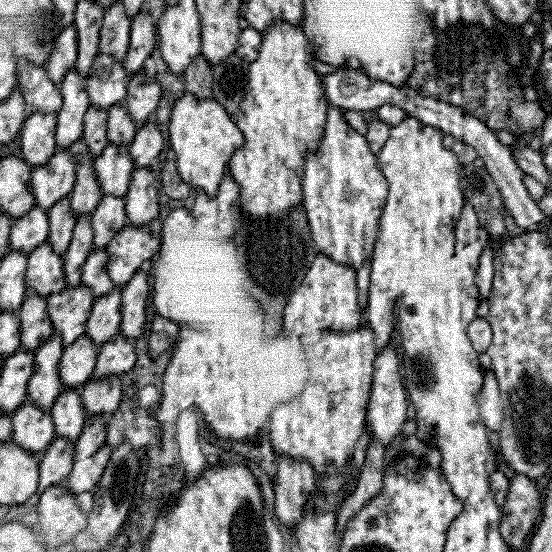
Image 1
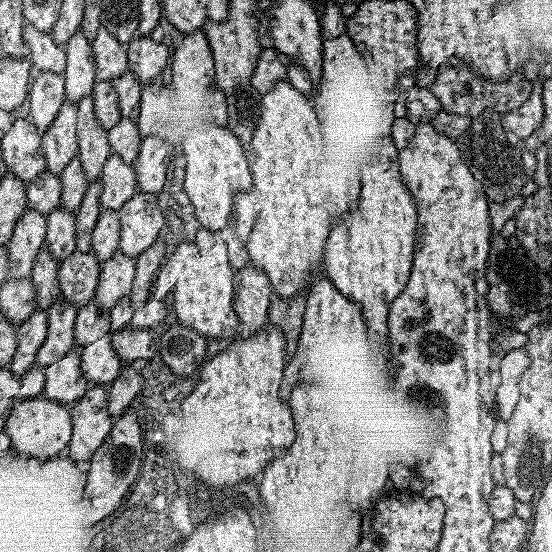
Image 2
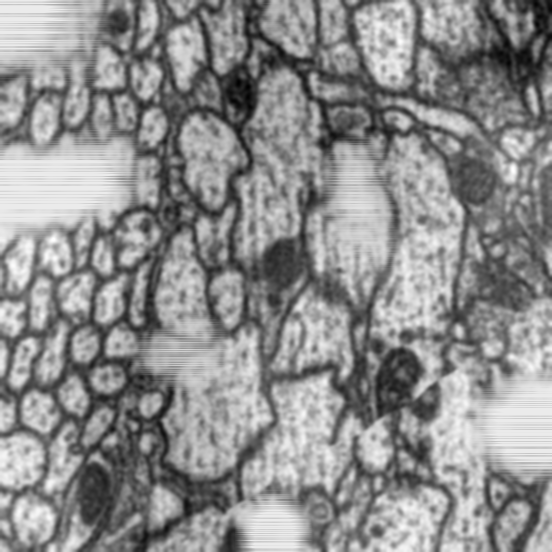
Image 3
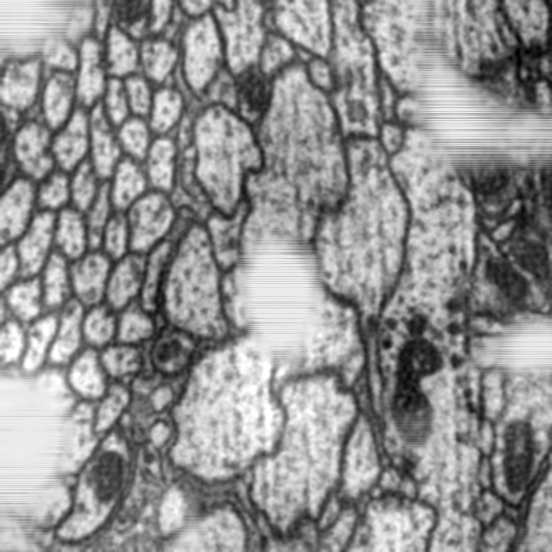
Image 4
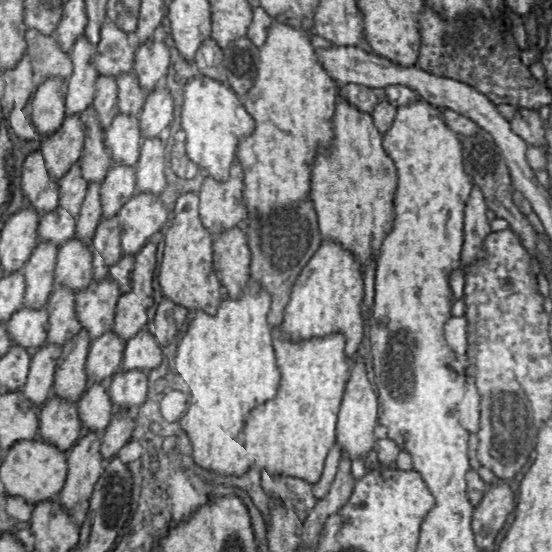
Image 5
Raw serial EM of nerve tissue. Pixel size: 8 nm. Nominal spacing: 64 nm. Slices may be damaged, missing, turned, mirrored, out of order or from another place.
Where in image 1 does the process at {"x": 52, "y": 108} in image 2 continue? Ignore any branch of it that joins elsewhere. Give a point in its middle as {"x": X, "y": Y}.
{"x": 38, "y": 140}

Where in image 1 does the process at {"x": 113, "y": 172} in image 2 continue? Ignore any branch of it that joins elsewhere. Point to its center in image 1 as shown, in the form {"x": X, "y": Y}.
{"x": 110, "y": 217}

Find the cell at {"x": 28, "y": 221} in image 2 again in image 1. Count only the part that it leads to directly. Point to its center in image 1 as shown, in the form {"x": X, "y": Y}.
{"x": 11, "y": 273}

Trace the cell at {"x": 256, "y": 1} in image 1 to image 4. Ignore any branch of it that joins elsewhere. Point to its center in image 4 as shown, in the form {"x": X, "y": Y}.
{"x": 302, "y": 13}

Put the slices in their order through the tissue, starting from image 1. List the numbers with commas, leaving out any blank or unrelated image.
1, 5, 3, 4, 2

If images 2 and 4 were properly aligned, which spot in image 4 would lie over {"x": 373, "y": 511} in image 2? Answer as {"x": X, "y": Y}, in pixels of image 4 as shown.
{"x": 362, "y": 520}

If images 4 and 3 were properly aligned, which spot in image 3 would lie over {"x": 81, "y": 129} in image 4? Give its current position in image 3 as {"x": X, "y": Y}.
{"x": 68, "y": 139}

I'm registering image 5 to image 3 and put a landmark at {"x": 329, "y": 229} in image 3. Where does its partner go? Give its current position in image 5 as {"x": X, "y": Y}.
{"x": 334, "y": 206}

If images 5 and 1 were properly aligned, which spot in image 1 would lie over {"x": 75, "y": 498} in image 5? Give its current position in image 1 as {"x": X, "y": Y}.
{"x": 84, "y": 475}

